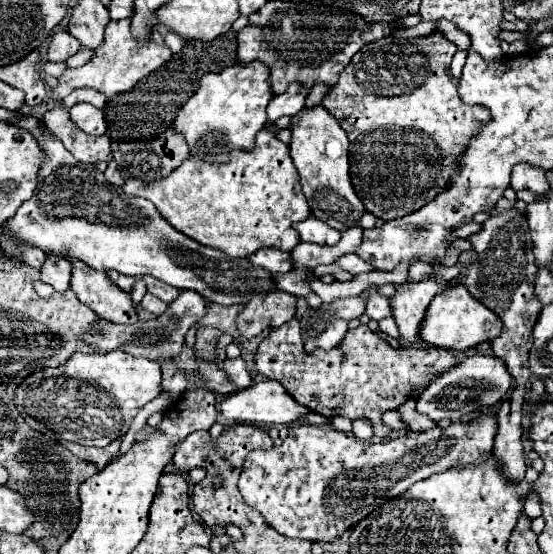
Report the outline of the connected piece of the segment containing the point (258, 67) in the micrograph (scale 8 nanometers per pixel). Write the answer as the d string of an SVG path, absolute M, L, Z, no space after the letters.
M262 61L236 63L222 73L206 73L200 79L198 91L186 101L176 117L176 131L180 131L190 149L190 157L200 157L212 163L226 163L234 149L252 149L256 133L268 123L266 107L274 97L270 87L270 69Z

